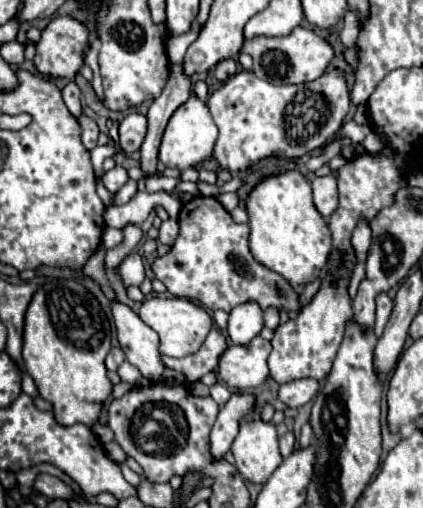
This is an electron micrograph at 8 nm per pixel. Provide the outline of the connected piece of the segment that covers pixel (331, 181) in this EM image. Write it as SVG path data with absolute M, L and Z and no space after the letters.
M333 174L313 178L313 204L323 218L329 218L337 208L337 178Z

